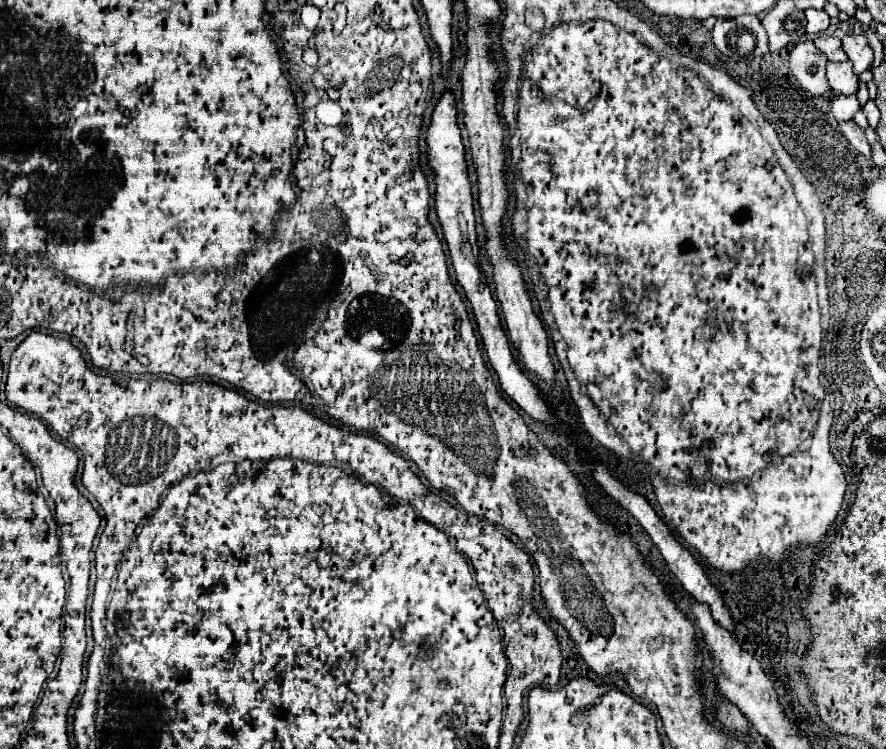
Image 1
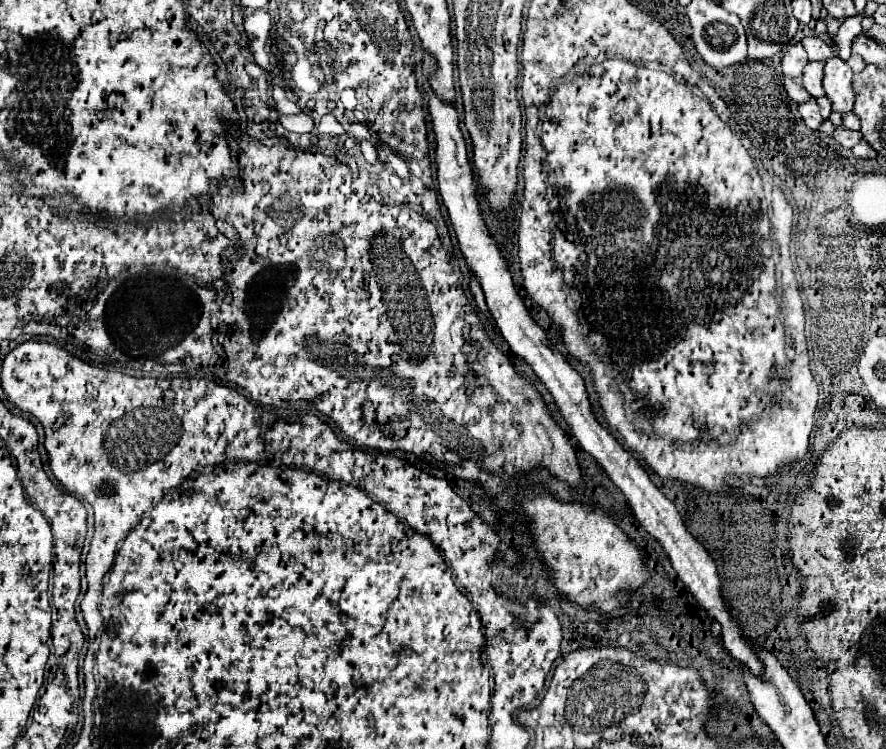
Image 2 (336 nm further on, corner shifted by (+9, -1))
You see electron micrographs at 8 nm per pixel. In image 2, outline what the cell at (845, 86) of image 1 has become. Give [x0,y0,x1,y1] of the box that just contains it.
[803,62,825,98]

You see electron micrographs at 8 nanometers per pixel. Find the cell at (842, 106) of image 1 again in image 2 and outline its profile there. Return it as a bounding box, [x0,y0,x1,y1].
[783,76,811,102]

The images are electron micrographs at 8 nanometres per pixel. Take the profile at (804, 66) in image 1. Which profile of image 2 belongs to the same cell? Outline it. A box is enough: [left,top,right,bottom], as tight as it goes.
[781,42,807,78]

